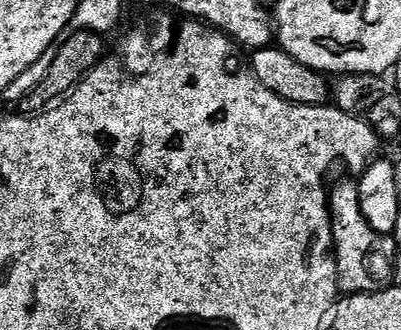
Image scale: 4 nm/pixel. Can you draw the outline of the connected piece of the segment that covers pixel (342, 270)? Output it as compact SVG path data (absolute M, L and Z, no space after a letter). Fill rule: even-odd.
M341 181L329 190L329 213L333 216L333 256L337 259L337 287L342 294L376 293L379 288L373 274L373 252L377 249L379 235L367 223L363 207L359 207L357 181Z

